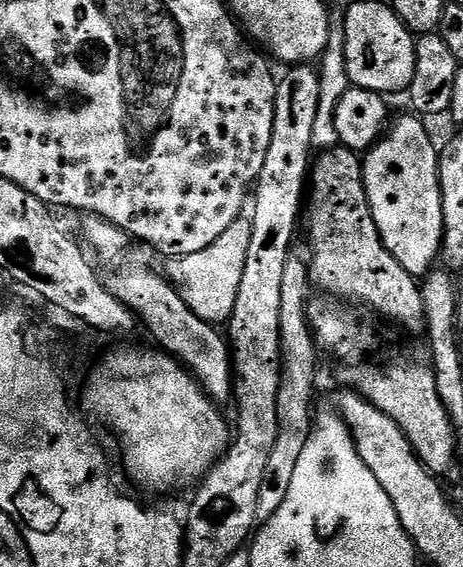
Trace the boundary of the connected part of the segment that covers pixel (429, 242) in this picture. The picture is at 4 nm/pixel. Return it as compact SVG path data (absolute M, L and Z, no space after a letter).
M408 114L408 116L400 117L394 124L389 127L389 130L379 139L378 142L374 144L367 151L365 158L363 159L363 170L362 176L365 180L365 192L369 197L370 211L373 213L374 223L377 225L377 230L381 234L382 243L385 247L392 252L392 256L396 257L397 262L405 268L409 274L413 275L415 278L425 277L426 274L430 272L435 267L435 260L439 259L441 249L442 249L442 238L443 238L443 196L442 196L442 184L439 181L439 168L441 166L440 153L434 150L434 147L424 129L421 117L414 114Z

